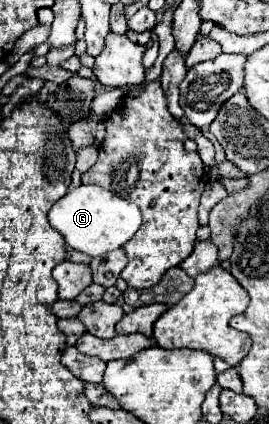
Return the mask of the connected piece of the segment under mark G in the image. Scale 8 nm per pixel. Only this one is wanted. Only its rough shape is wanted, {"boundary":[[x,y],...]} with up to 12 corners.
{"boundary":[[103,187],[53,203],[67,247],[97,257],[141,227],[141,211]]}

